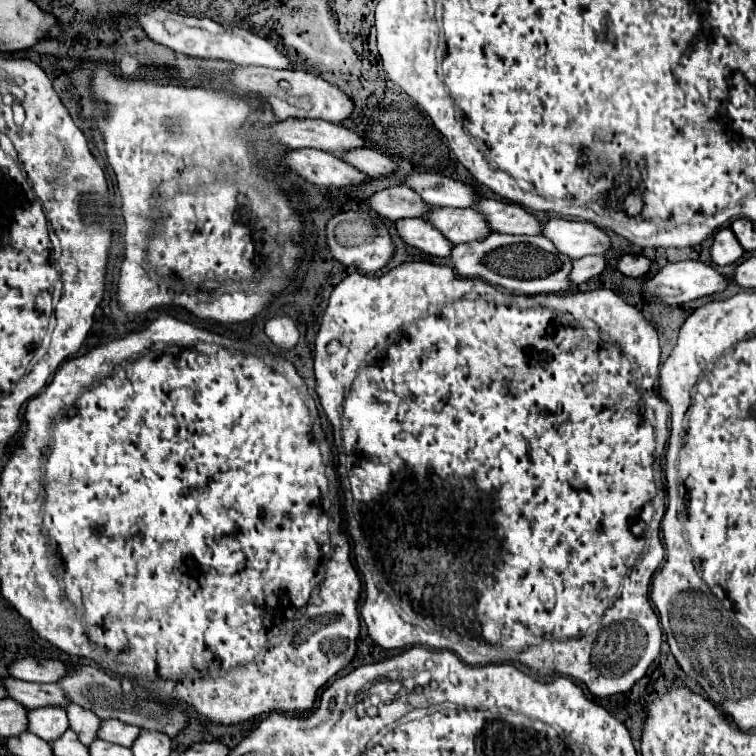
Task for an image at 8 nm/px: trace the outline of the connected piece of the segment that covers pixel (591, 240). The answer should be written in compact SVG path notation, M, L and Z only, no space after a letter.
M552 218L544 224L542 234L548 236L554 246L572 260L610 250L610 236L590 222Z

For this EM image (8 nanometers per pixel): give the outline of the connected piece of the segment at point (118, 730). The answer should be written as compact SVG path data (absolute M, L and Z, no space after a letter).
M106 720L102 722L100 728L100 738L110 742L110 744L120 744L120 746L132 746L134 740L140 736L140 728L138 726L130 726L124 724L120 720Z

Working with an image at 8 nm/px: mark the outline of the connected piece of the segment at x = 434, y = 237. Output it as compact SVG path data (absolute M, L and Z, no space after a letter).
M400 220L400 222L396 222L396 228L398 228L400 238L406 244L410 244L426 254L446 258L446 256L450 256L450 252L454 248L454 244L426 220Z

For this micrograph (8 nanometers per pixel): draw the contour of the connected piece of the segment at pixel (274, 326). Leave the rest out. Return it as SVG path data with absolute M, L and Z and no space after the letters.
M274 316L274 318L270 318L266 322L266 336L282 352L292 350L298 344L298 338L300 338L294 322L288 316Z

